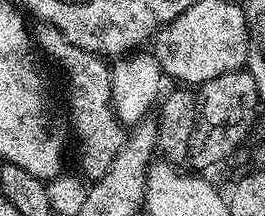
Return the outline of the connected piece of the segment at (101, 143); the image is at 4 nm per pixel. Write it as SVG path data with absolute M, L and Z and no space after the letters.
M39 22L32 31L32 39L37 50L51 55L62 66L66 74L66 103L70 106L69 130L72 143L78 146L78 167L87 180L93 181L104 174L112 165L116 153L126 143L127 128L116 117L110 100L110 67L107 60L100 55L93 55L68 41L52 25Z

